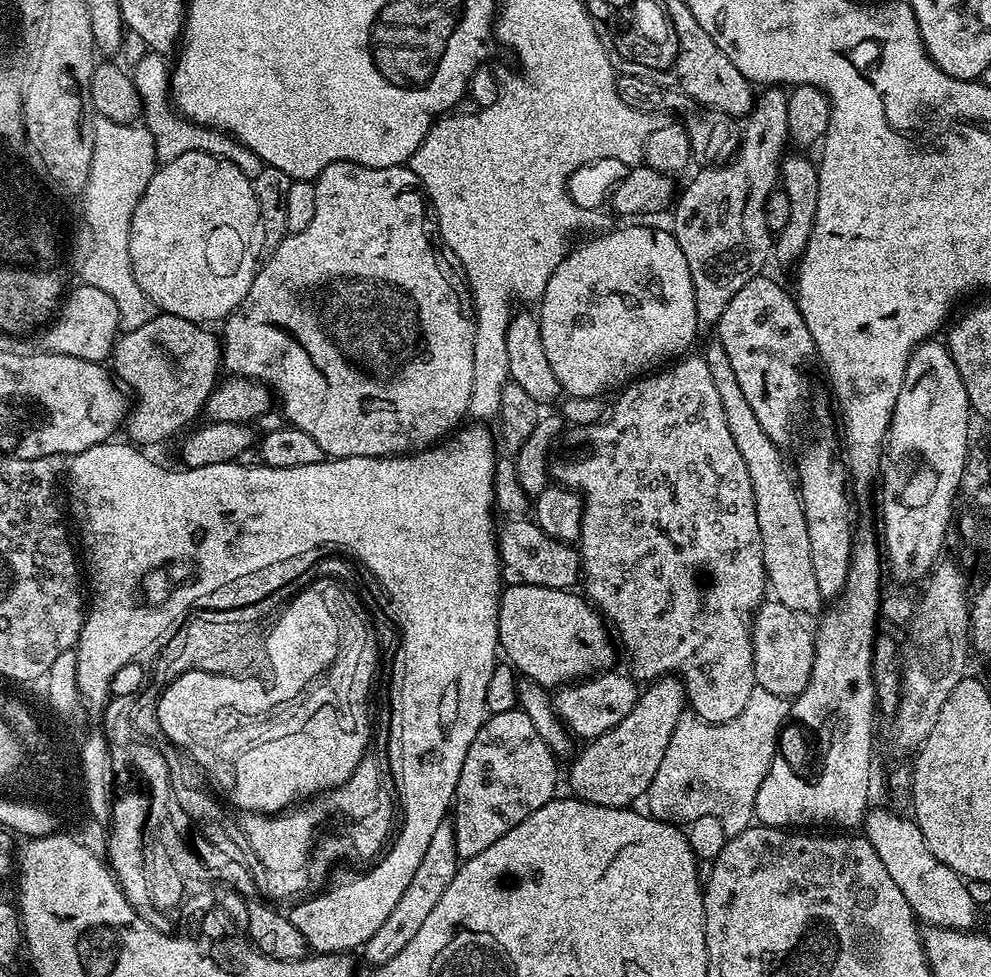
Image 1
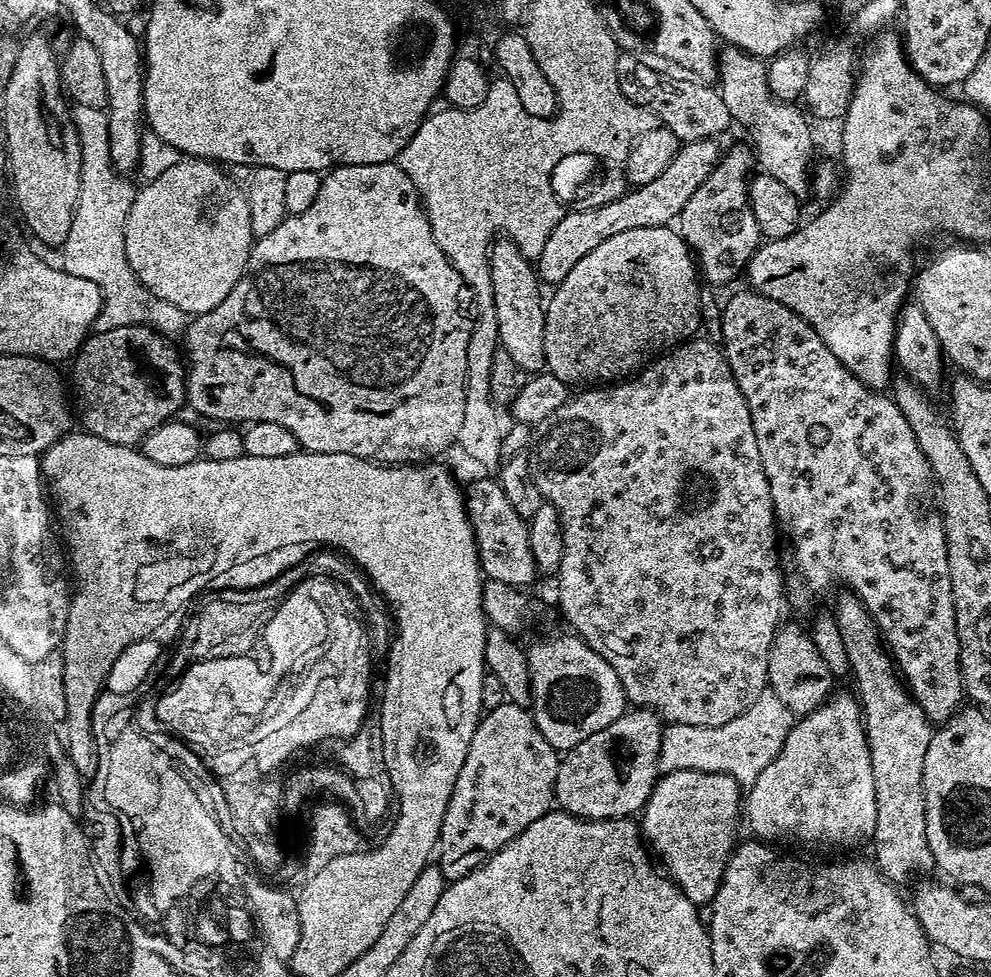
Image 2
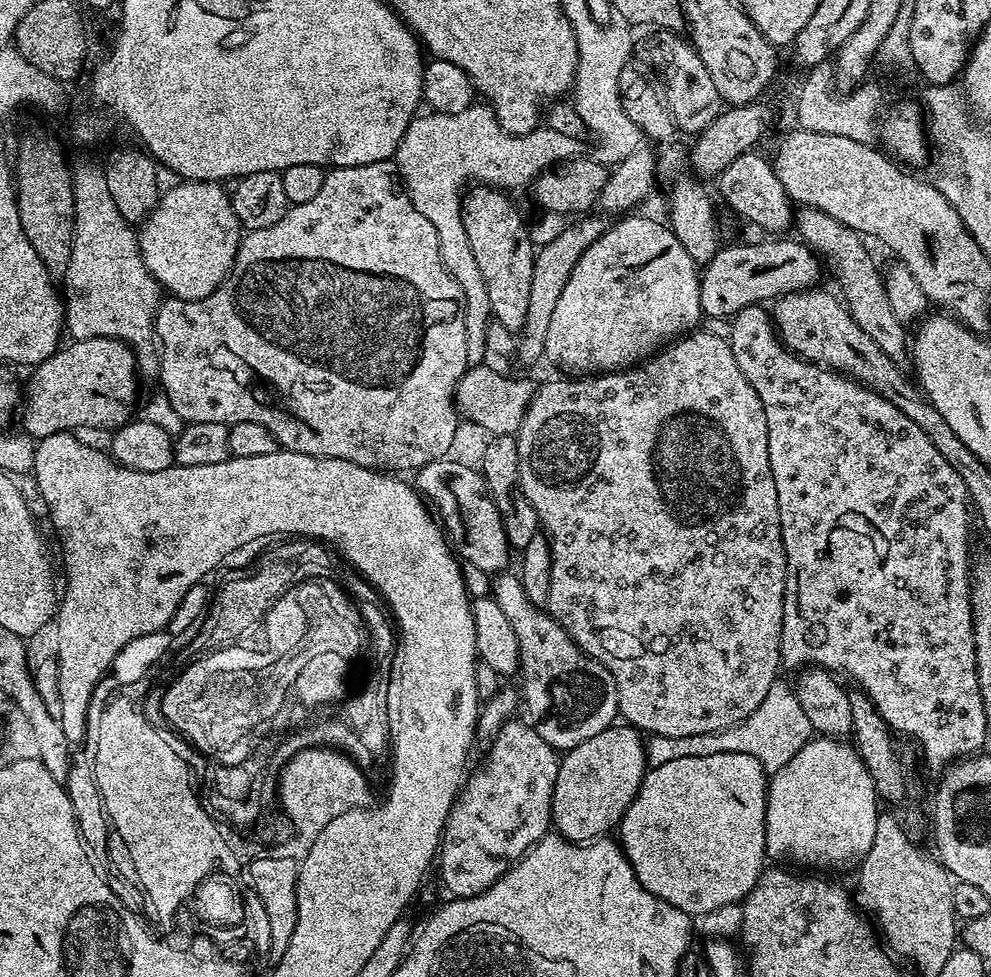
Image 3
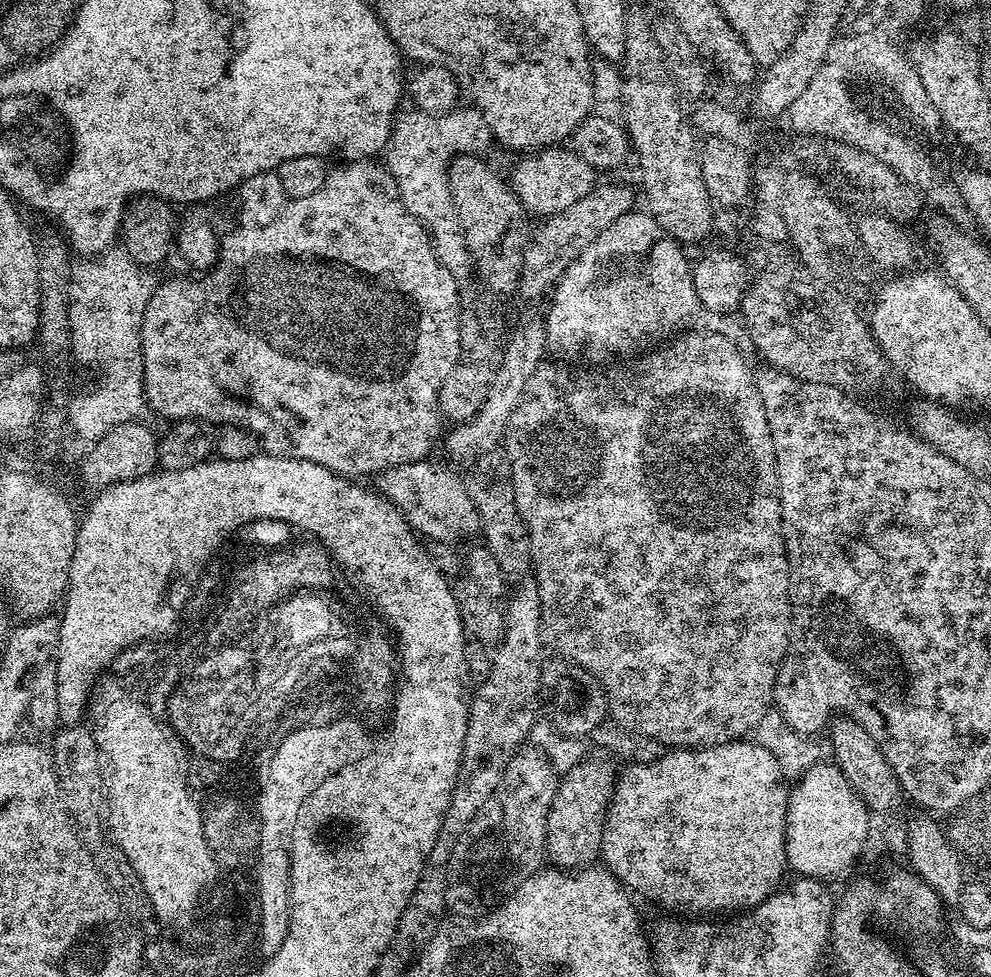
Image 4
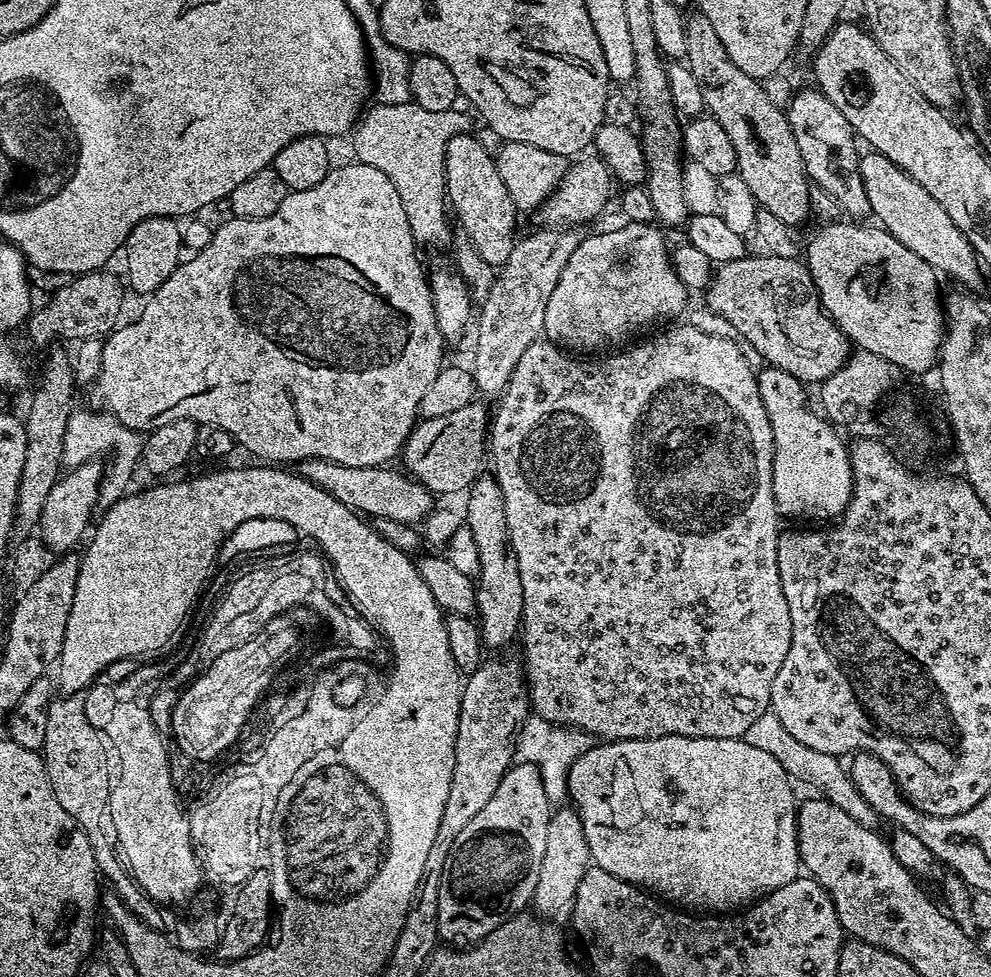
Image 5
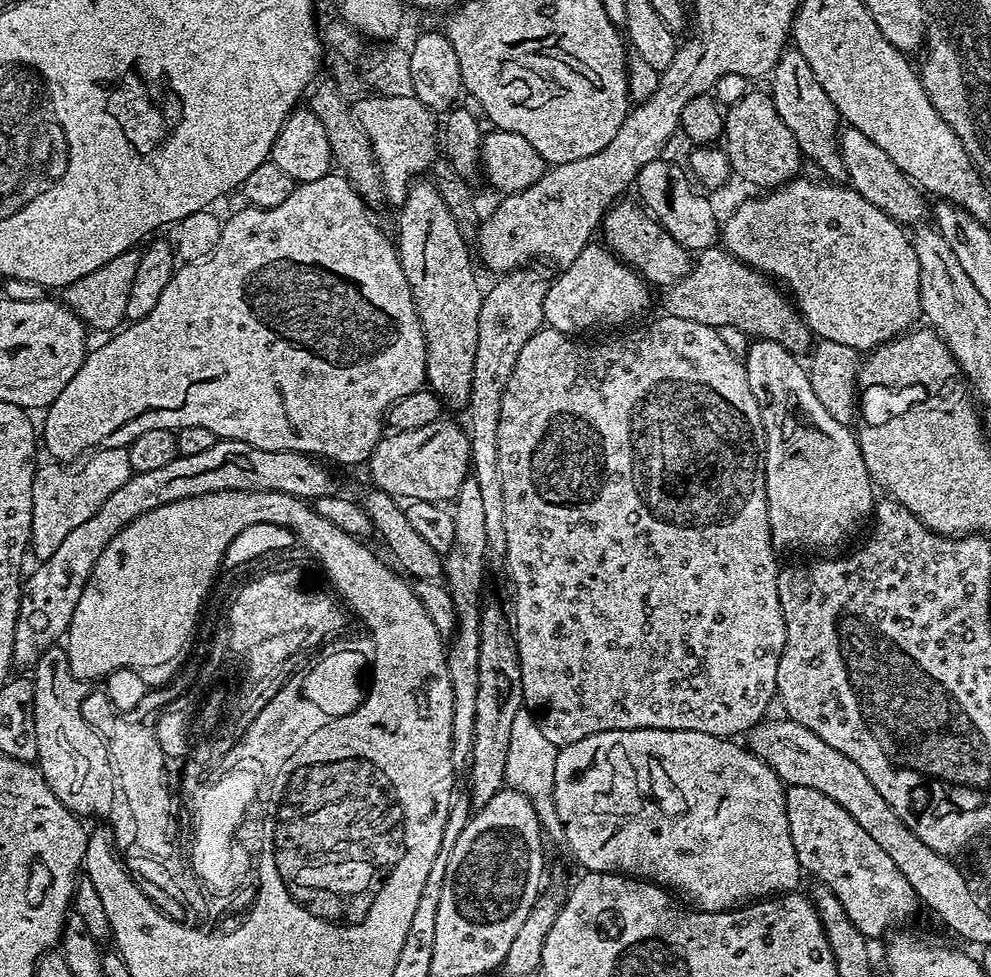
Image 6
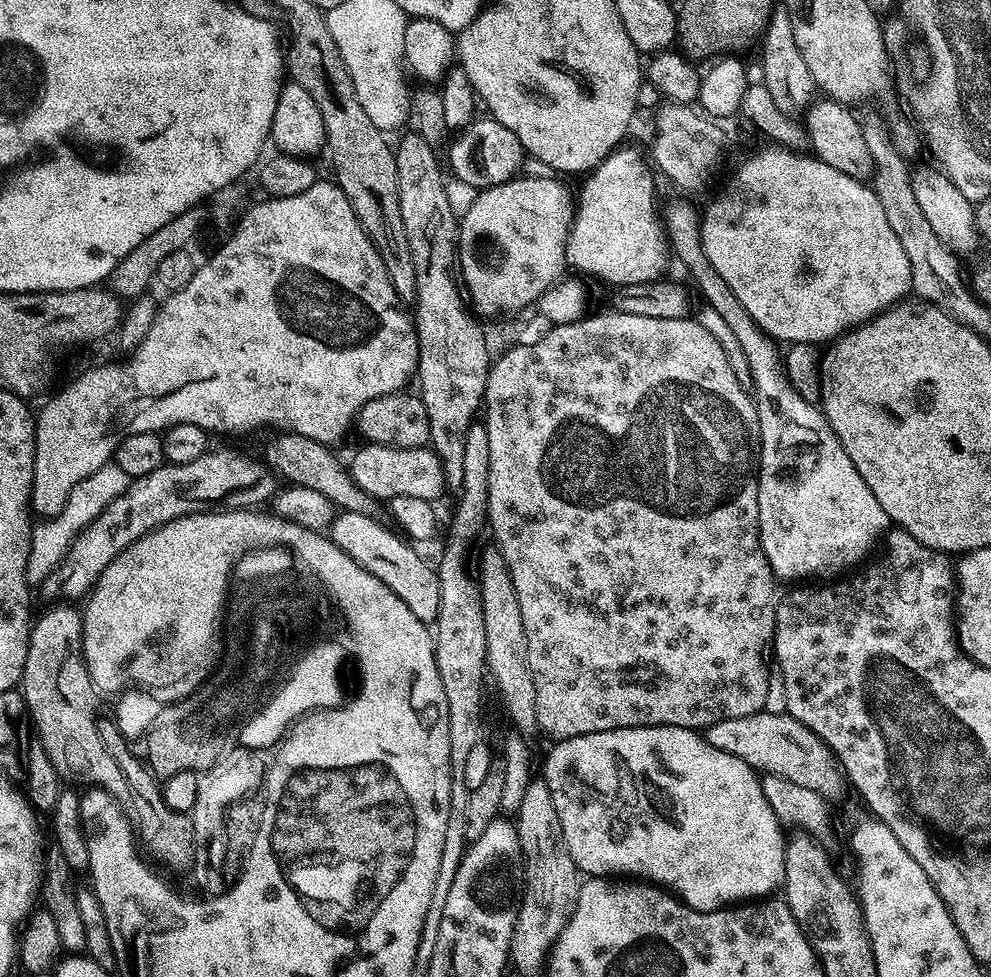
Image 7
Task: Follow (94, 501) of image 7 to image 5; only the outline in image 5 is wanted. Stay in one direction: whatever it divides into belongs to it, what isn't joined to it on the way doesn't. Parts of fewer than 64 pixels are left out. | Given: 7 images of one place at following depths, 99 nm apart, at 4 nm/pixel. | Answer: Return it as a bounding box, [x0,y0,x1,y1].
[62,411,144,509]

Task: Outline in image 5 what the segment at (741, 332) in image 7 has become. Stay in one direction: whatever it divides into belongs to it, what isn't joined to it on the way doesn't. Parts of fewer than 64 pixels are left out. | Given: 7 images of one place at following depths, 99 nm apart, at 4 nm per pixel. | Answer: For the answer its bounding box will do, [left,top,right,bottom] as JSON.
[758,366,852,522]

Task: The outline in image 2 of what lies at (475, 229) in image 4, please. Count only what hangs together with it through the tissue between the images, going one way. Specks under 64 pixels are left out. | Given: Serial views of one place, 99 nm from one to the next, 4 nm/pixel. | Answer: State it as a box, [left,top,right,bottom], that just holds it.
[489,238,548,374]

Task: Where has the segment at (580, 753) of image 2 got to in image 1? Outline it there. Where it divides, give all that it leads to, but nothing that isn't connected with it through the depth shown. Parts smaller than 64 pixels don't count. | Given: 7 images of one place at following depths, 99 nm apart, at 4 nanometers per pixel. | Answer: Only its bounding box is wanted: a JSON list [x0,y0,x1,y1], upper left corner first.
[568,675,686,808]

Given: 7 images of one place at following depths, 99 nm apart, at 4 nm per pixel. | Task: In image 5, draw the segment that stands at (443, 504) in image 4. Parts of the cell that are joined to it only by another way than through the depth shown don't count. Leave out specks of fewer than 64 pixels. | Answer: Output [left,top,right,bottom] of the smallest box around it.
[298,458,434,526]

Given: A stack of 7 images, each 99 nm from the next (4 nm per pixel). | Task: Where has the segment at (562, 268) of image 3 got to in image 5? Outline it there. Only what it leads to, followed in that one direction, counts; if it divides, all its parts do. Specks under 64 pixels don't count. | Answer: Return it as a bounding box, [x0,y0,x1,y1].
[402,402,490,492]

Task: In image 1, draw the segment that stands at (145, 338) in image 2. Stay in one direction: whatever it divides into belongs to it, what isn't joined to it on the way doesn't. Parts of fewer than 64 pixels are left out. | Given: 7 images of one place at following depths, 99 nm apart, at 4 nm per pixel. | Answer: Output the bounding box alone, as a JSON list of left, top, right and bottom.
[110,312,222,446]

